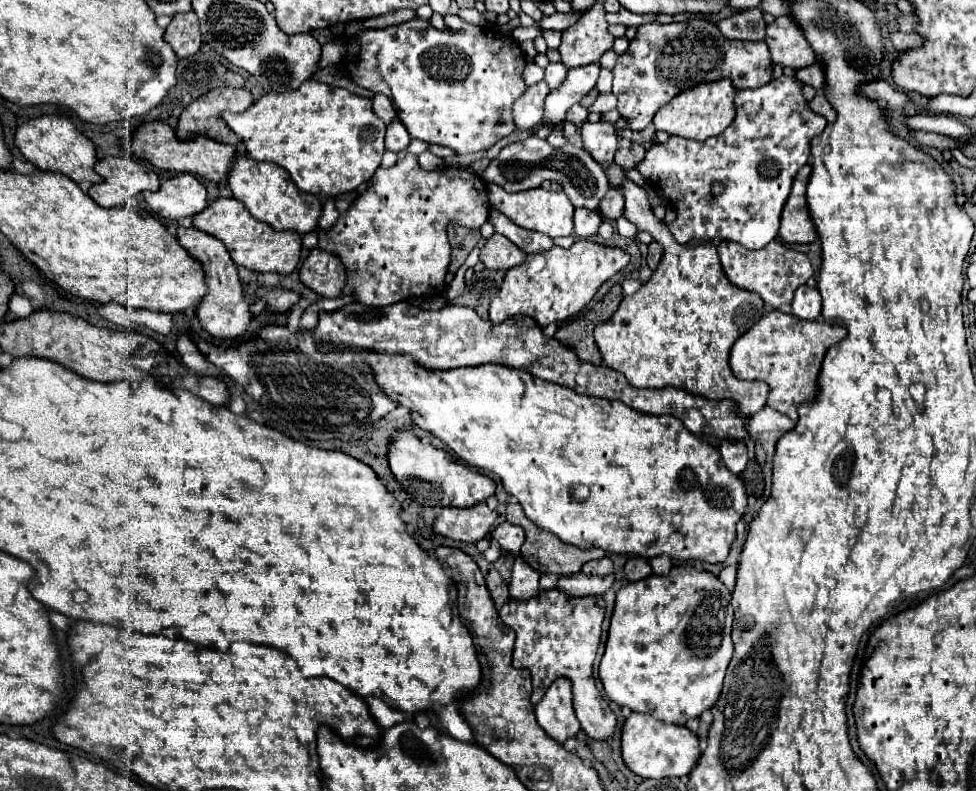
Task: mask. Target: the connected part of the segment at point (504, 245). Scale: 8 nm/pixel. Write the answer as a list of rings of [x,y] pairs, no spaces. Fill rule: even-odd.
[[[493,234],[479,252],[479,260],[489,270],[509,270],[527,260],[525,252],[515,248],[511,240],[505,240],[501,234]]]

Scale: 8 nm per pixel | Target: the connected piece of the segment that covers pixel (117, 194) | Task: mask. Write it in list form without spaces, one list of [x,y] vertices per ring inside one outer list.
[[[103,158],[95,164],[95,172],[103,178],[103,182],[93,184],[89,188],[89,196],[103,208],[121,206],[139,192],[157,192],[159,188],[159,176],[155,170],[135,158]]]

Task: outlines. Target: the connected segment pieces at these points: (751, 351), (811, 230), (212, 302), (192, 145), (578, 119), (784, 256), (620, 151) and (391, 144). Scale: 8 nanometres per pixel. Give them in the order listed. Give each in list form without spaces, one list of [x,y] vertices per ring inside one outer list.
[[[771,310],[731,348],[731,370],[739,380],[763,380],[769,384],[767,404],[797,422],[801,402],[811,402],[817,394],[817,376],[829,346],[847,336],[843,326],[831,326],[823,320],[801,320],[793,314]]]
[[[803,166],[801,172],[795,176],[789,200],[783,208],[783,216],[781,216],[781,228],[779,228],[779,236],[785,242],[795,242],[795,244],[811,244],[817,240],[817,230],[815,224],[811,220],[809,214],[809,206],[807,206],[807,182],[809,182],[809,174],[811,174],[811,166]]]
[[[185,226],[177,228],[177,240],[203,266],[205,272],[205,282],[209,290],[197,306],[197,316],[201,326],[211,336],[217,338],[241,338],[247,332],[247,326],[251,322],[249,298],[243,292],[243,284],[237,276],[237,266],[233,264],[227,248],[219,240],[213,240],[213,236],[199,232],[197,228],[185,228]]]
[[[149,122],[145,126],[141,126],[133,138],[133,142],[129,144],[131,152],[141,158],[147,160],[149,164],[153,164],[159,170],[171,170],[171,172],[189,172],[189,174],[199,174],[201,178],[207,178],[213,184],[221,184],[225,182],[231,164],[237,158],[239,148],[237,146],[229,146],[229,144],[221,144],[217,140],[209,140],[205,136],[199,136],[197,140],[187,140],[181,142],[177,140],[175,132],[165,124],[165,122]]]
[[[575,104],[571,110],[569,110],[569,116],[567,116],[567,122],[573,122],[577,126],[581,126],[585,120],[587,120],[587,110],[581,106],[581,104]]]
[[[773,240],[771,244],[767,244],[761,250],[747,250],[745,246],[741,246],[737,242],[721,242],[717,246],[717,250],[719,250],[723,270],[725,270],[727,278],[731,280],[731,284],[735,284],[737,288],[749,290],[749,292],[757,292],[763,298],[763,302],[769,304],[771,308],[789,304],[793,300],[795,290],[813,276],[809,258],[801,252],[785,248],[777,240]]]
[[[619,140],[619,148],[617,148],[617,154],[615,154],[615,162],[629,170],[629,168],[637,168],[637,164],[645,158],[645,148],[639,146],[639,144],[631,144],[629,140]]]
[[[393,120],[389,126],[387,126],[387,136],[385,136],[385,146],[393,152],[399,152],[399,150],[405,150],[409,146],[411,138],[409,138],[409,132],[405,130],[405,126],[401,124],[401,120]]]

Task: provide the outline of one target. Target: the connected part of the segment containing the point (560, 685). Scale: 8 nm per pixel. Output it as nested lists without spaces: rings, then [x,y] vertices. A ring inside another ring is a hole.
[[[555,680],[549,686],[541,702],[535,706],[535,716],[539,726],[559,744],[577,736],[581,726],[577,724],[577,716],[573,716],[569,680]]]

